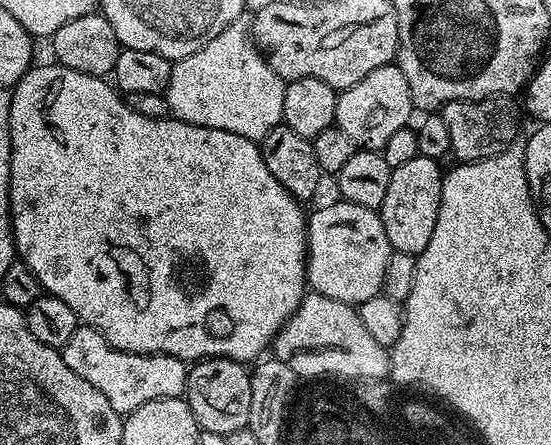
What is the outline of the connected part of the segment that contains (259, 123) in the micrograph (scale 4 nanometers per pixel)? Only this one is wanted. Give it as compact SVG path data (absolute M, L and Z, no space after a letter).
M241 18L226 26L218 38L210 38L202 50L173 63L166 93L168 111L188 124L230 130L230 134L259 142L283 121L285 83L252 43L249 21Z

